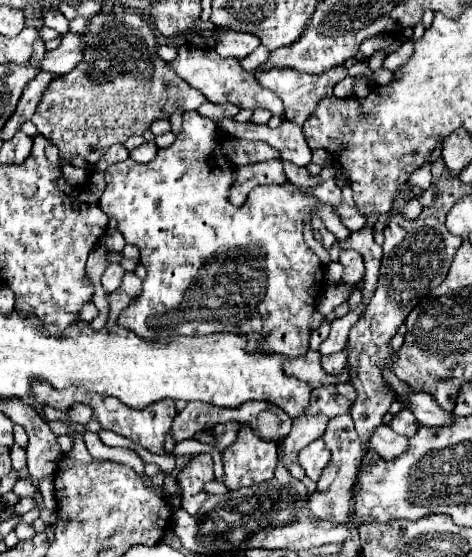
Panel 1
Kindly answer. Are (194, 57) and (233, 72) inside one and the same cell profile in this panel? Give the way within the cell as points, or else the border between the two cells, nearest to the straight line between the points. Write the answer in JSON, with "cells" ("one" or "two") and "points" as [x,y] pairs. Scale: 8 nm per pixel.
{"cells":"one","points":[[215,69]]}

